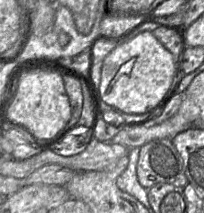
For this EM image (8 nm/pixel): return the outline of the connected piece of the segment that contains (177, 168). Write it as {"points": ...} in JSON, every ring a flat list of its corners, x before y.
{"points":[[171,138,155,139,141,146,136,170,139,183,146,189,157,183,178,187,188,184,183,161]]}

